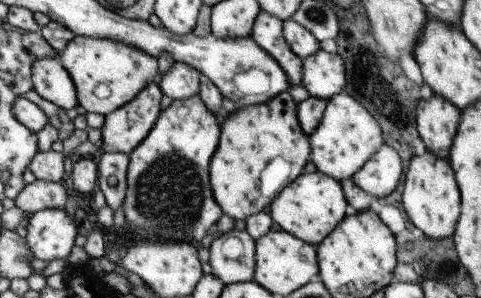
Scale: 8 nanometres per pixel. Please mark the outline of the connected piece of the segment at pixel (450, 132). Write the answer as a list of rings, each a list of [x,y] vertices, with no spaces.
[[[438,95],[432,96],[430,100],[420,99],[418,102],[417,132],[422,144],[428,152],[432,152],[432,156],[449,160],[460,120],[462,118],[458,108]]]

